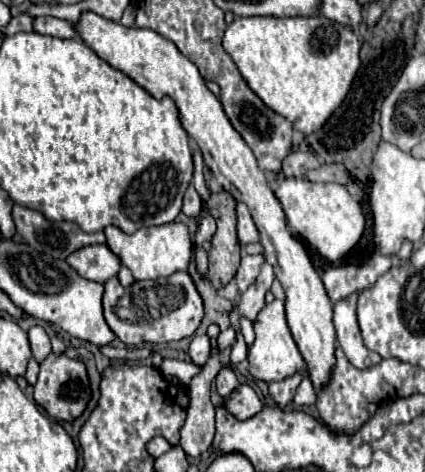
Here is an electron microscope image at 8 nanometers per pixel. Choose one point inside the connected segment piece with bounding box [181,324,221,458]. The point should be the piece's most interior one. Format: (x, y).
(197, 433)

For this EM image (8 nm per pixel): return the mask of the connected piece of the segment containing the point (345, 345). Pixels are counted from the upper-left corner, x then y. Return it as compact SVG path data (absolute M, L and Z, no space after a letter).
M349 296L347 300L341 300L339 304L335 304L333 322L337 330L337 342L343 348L349 362L356 368L365 369L378 364L382 358L365 348L359 332L355 308L357 308L357 296Z

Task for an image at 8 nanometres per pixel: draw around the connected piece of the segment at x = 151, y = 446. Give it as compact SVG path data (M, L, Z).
M161 436L153 438L149 444L147 444L147 450L153 454L153 456L161 456L165 454L167 450L171 450L171 444L167 444L167 440L163 440Z

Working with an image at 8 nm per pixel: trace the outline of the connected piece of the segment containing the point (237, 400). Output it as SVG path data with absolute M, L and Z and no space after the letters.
M243 384L241 388L237 388L227 400L225 400L225 408L237 418L237 420L249 420L255 414L259 414L263 410L263 404L259 400L259 396L255 394L255 390L247 384Z

